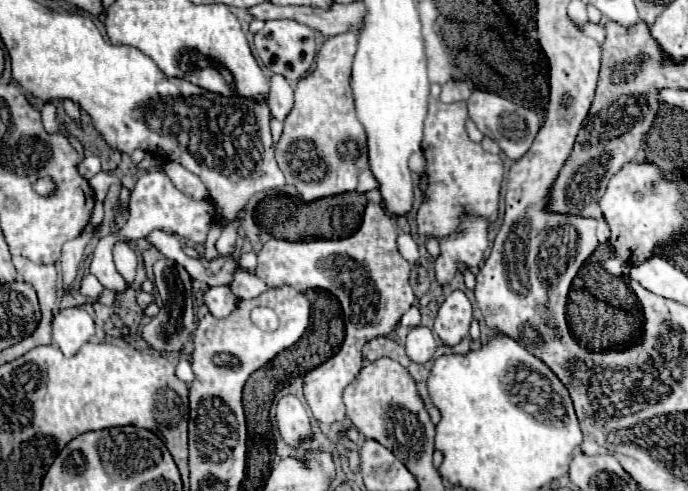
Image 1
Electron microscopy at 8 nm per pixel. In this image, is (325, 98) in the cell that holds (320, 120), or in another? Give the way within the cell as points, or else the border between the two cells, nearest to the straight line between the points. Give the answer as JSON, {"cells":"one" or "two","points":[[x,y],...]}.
{"cells":"one","points":[[321,107]]}

